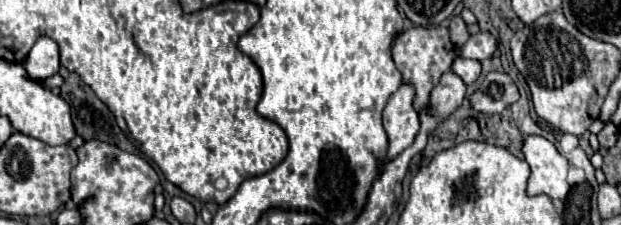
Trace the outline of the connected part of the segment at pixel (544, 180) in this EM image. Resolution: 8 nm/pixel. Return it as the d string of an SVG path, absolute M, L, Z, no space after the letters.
M526 136L524 138L524 156L526 162L530 164L530 180L528 180L528 194L548 194L552 200L564 200L568 196L568 182L566 182L566 174L568 174L568 160L556 150L556 146L542 138L542 136Z

